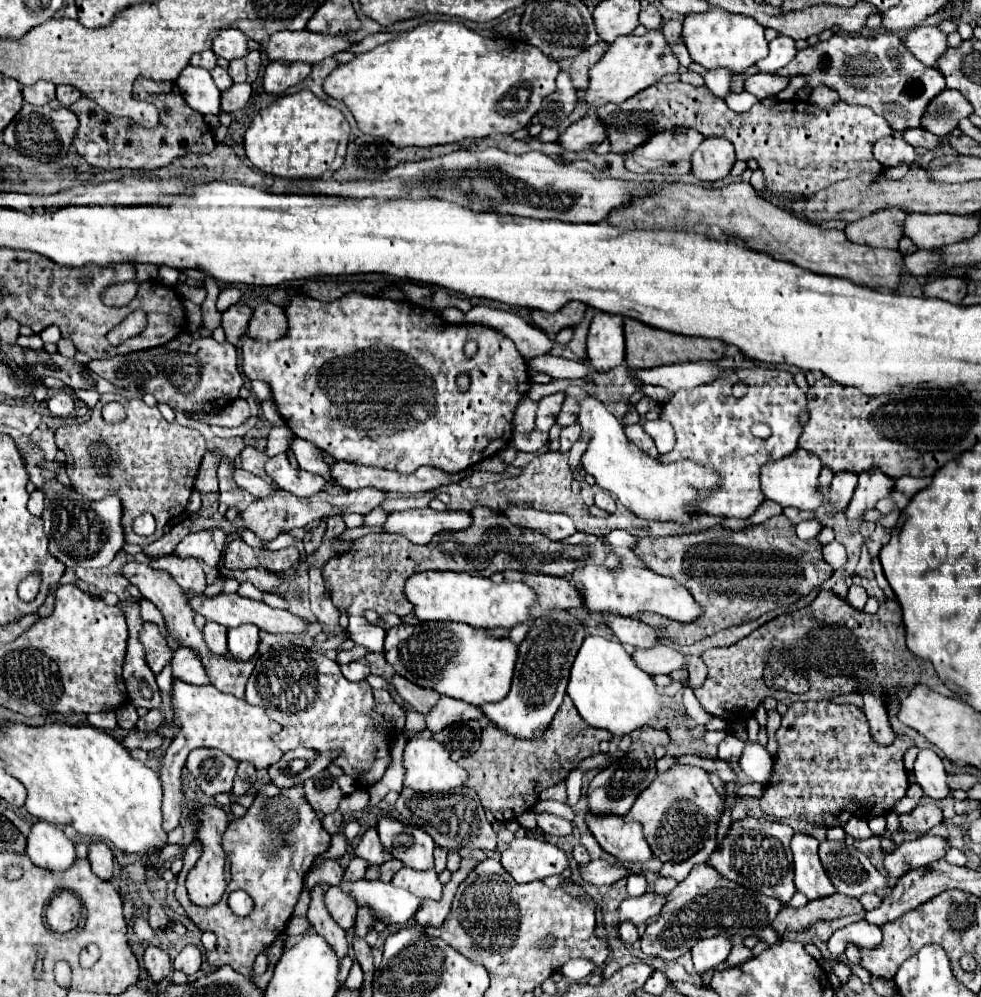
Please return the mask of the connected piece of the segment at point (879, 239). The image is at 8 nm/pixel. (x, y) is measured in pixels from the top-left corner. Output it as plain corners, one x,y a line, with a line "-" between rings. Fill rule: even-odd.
885,209
873,215
867,215
859,221
847,223
845,235
851,243
897,249
899,239
903,237
903,219
909,211
903,209

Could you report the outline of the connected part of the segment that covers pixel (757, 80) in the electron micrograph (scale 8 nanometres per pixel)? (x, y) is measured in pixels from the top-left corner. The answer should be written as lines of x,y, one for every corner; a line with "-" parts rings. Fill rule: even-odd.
757,73
753,77
747,77
745,91
749,91
751,95
755,95
761,101
765,97
777,95
787,85
789,85
789,79
785,79
785,77
777,77
777,75
771,75
771,73

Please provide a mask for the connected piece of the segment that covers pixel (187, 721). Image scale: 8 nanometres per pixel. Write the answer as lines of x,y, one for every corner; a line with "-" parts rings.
173,681
171,687
171,699
173,699
173,707
175,707
175,721
179,723
179,733
175,735
173,743
167,747
165,757
163,757
163,767
161,767
161,782
163,791
165,791
165,799
163,799
163,829
165,833
171,833
181,819
181,809
183,809
183,793
181,793
181,769
187,761
187,755
197,749
197,747
215,747
221,749
223,753
227,753
233,759
239,761
253,761
257,769
265,769
273,763
277,763
283,757
283,751
273,743
273,735
279,731
279,723
271,721
271,717
261,709
261,707
253,707
249,705
245,699
237,699
235,695
229,693
221,693
215,685
189,685
183,681

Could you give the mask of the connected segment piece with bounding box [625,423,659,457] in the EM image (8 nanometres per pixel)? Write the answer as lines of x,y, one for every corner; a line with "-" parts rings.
637,423
637,425
627,425
627,427
625,427
625,435
627,435
627,439
629,439
631,443
635,443
635,445
637,445
641,451
645,451
649,457
659,457
653,439
643,431
641,423

